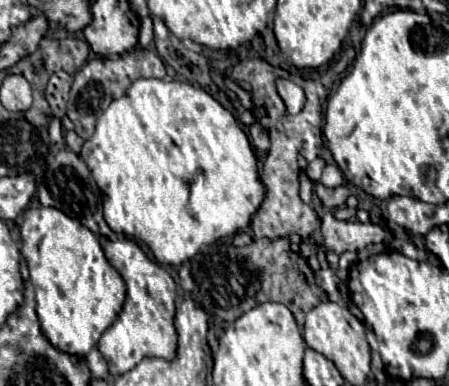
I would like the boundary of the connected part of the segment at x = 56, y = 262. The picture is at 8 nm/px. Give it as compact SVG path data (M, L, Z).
M29 207L23 213L21 223L21 255L27 261L31 283L37 297L37 315L45 337L61 351L69 355L87 355L99 341L101 333L117 319L125 301L125 281L109 265L95 235L77 219L67 217L55 207Z

